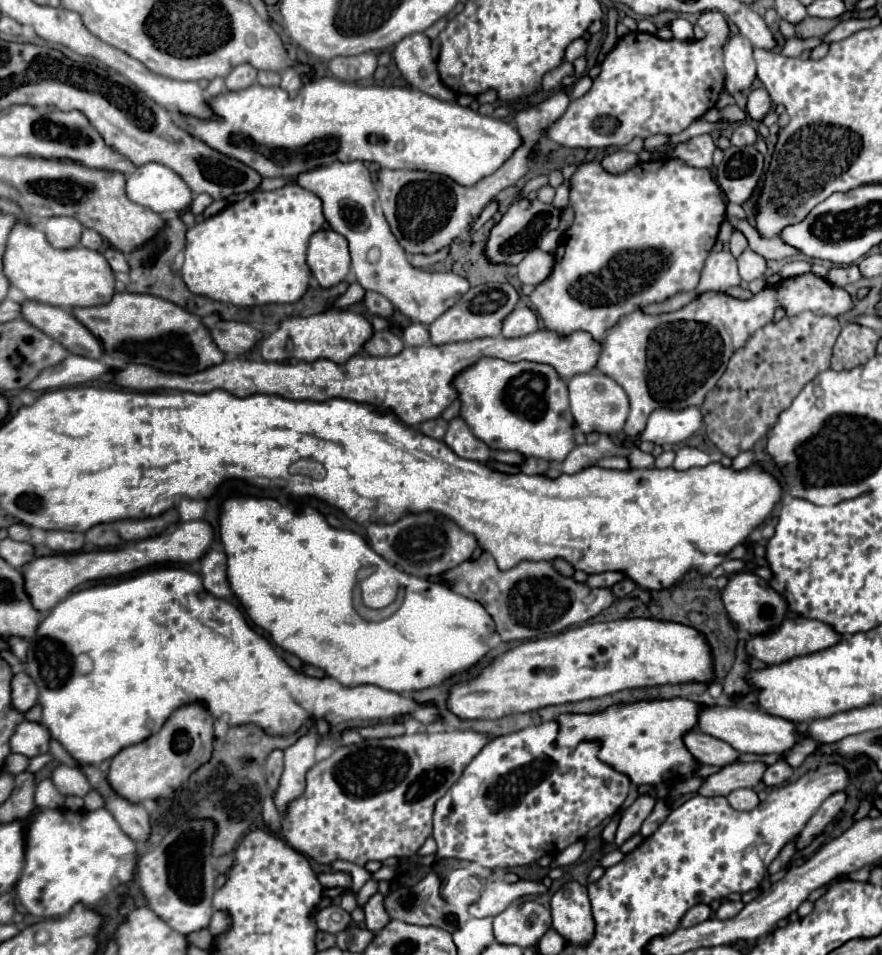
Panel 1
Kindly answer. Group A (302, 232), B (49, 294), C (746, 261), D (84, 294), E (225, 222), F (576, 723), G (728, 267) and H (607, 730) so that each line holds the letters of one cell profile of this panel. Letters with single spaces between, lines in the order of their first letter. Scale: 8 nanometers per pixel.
A E
B D
C
F H
G

